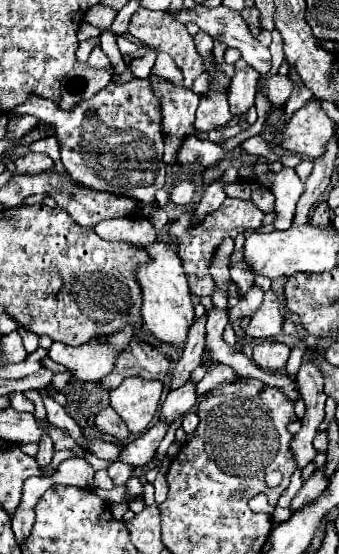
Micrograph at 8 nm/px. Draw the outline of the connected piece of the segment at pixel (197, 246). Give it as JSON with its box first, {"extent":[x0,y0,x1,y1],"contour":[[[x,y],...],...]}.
{"extent":[168,199,262,295],"contour":[[[226,199],[220,209],[216,209],[214,213],[210,213],[200,225],[188,223],[190,217],[194,215],[194,211],[186,211],[180,215],[178,221],[174,221],[168,229],[170,229],[170,237],[176,241],[176,249],[178,249],[178,257],[182,259],[184,271],[188,275],[188,287],[190,287],[190,295],[210,295],[212,293],[212,277],[208,271],[210,259],[216,251],[216,247],[222,243],[224,237],[232,237],[236,239],[236,235],[244,233],[244,231],[254,231],[262,227],[262,211],[252,203],[252,201],[242,201],[242,199]]]}

